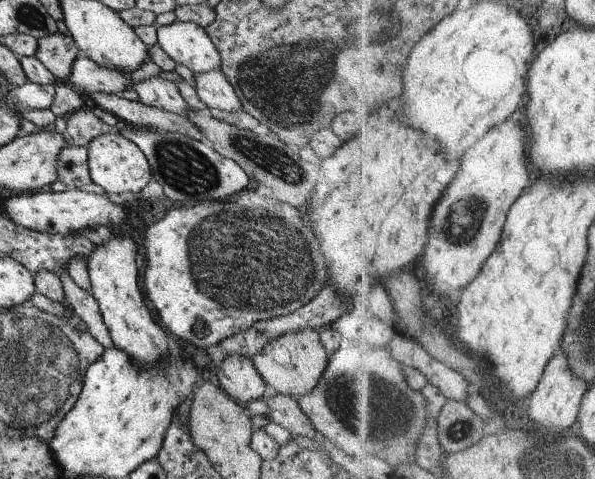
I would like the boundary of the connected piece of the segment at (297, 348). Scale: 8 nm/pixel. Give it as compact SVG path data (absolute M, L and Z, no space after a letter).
M306 328L286 332L267 341L266 345L250 358L269 392L297 398L314 389L326 367L326 357L318 338L318 330Z

